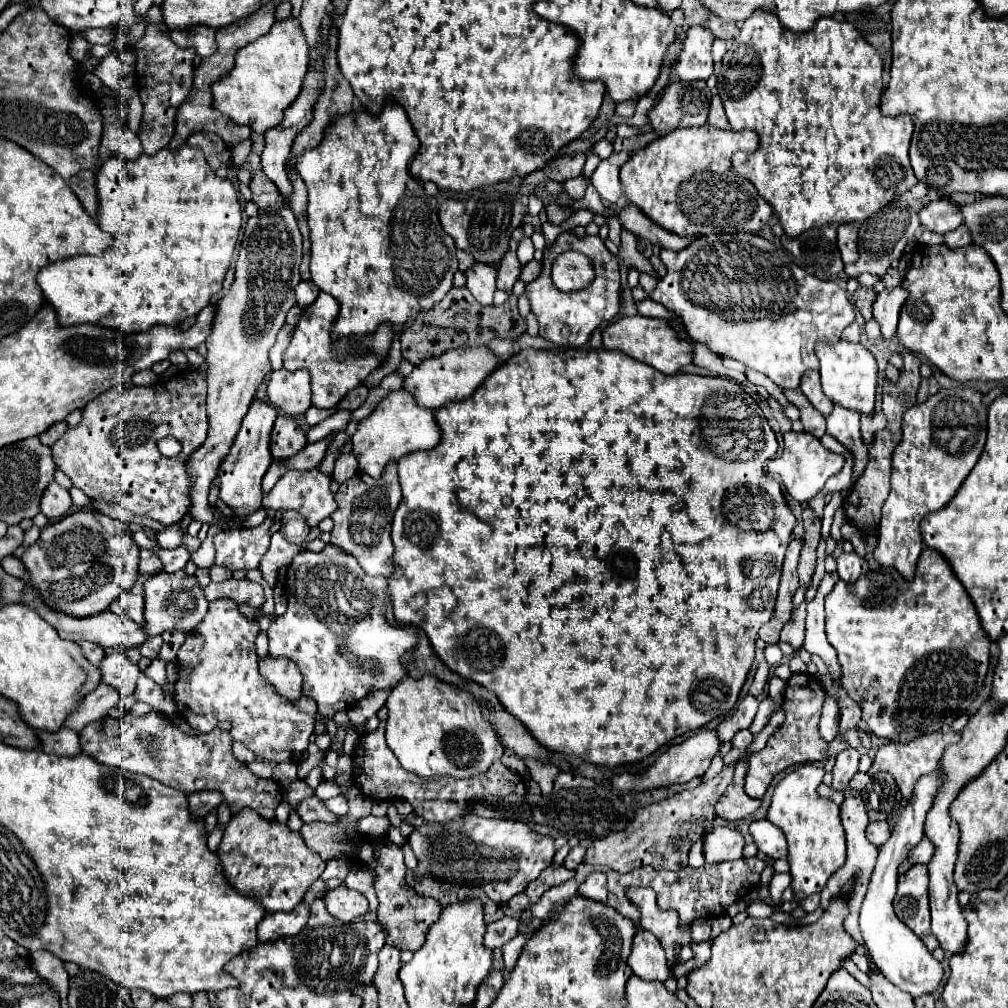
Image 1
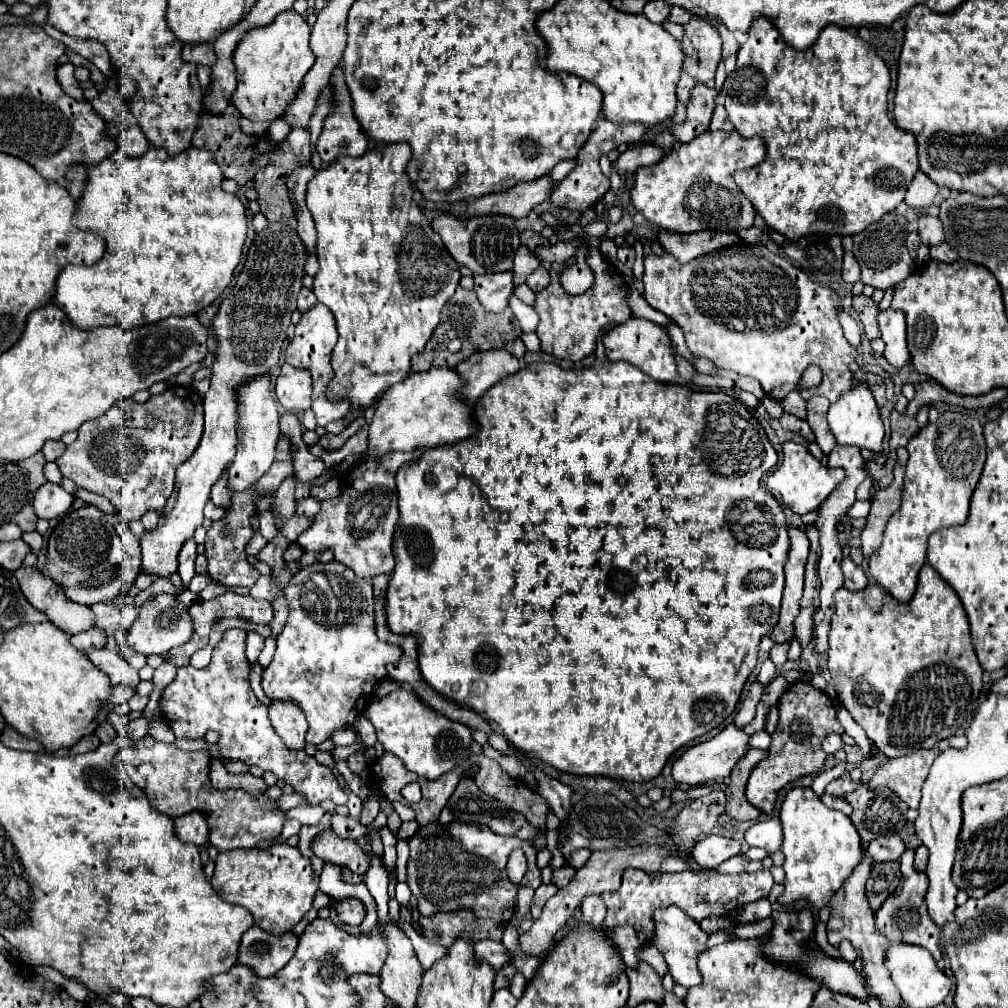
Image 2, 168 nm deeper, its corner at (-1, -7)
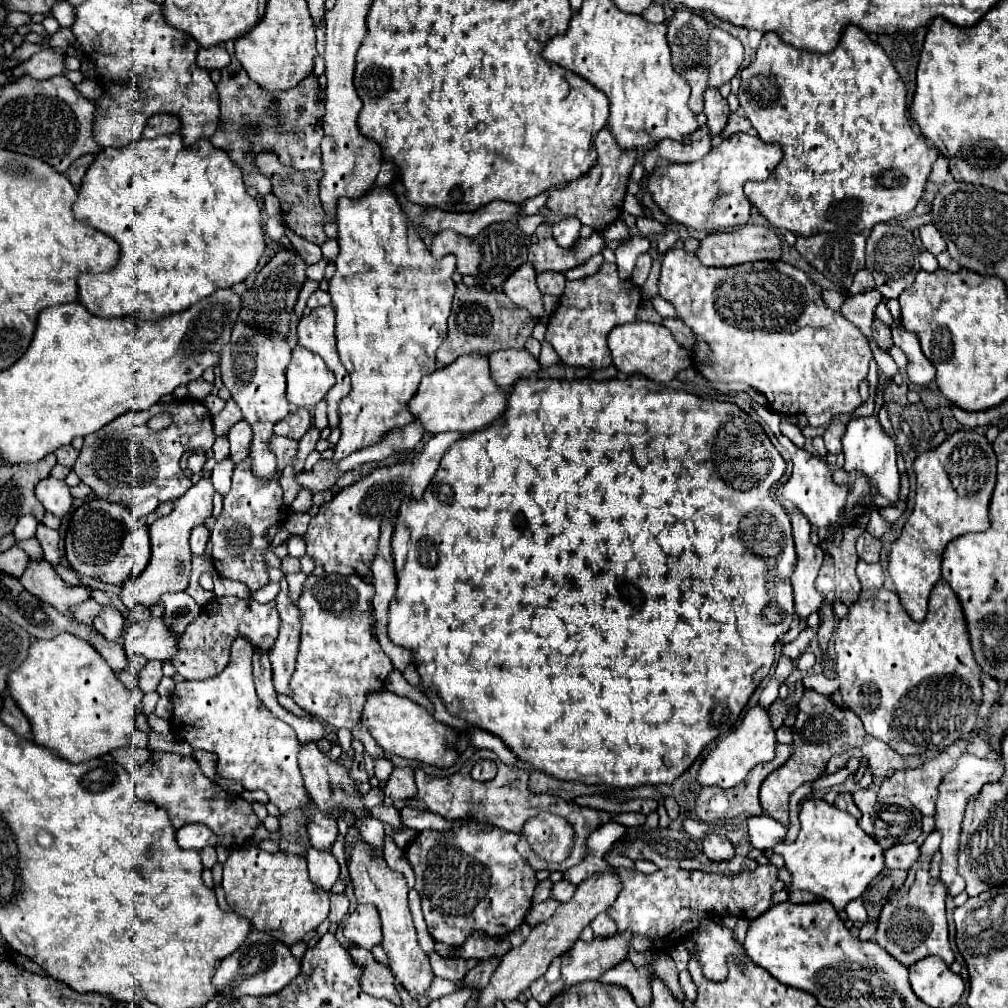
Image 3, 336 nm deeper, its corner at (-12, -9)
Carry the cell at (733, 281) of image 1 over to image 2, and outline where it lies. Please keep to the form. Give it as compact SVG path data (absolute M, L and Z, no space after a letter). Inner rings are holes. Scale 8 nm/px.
M737 244L727 250L705 254L687 264L679 264L671 254L649 254L645 256L643 284L645 300L683 328L693 356L709 358L715 368L757 378L765 394L773 400L783 400L791 390L795 390L809 364L821 366L823 382L817 390L801 390L805 400L821 394L829 398L829 402L837 402L843 392L853 388L851 366L857 364L859 354L843 336L843 328L837 318L841 308L839 296L831 288L813 282L801 268L793 266L789 258L775 254L765 246Z

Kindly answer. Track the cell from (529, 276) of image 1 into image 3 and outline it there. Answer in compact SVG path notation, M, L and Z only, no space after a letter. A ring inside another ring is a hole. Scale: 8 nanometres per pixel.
M542 272L536 276L538 282L538 290L542 294L550 294L550 296L562 296L564 292L564 274L556 274L556 272Z

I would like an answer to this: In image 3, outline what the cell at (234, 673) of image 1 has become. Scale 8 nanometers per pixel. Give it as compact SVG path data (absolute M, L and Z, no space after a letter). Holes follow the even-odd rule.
M238 636L232 644L232 656L228 666L212 678L206 680L196 680L196 682L180 682L176 684L176 690L172 694L172 704L174 704L174 712L172 712L172 728L174 732L188 742L192 748L202 748L202 750L212 750L218 754L218 774L222 778L232 778L242 782L242 786L246 790L264 790L270 798L272 804L276 804L276 808L280 810L280 814L290 814L292 810L300 810L304 814L304 828L308 830L310 842L314 848L318 850L326 850L330 848L336 838L338 838L338 826L336 820L318 810L318 806L314 804L314 800L310 800L310 794L306 792L304 784L302 784L302 774L298 768L298 738L296 732L282 722L280 718L276 718L256 696L254 690L254 680L252 680L252 654L254 654L254 646L250 644L248 638Z

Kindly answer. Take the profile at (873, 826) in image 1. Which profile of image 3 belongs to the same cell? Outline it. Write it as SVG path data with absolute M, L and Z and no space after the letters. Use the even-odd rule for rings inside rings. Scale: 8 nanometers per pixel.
M910 842L910 844L894 844L892 848L884 850L884 862L888 868L904 868L908 870L916 858L918 858L918 850L916 850L916 844Z

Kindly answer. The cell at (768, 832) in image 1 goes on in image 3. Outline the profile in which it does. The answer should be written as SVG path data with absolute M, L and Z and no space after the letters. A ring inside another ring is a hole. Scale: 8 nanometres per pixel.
M754 816L748 820L750 844L760 850L768 850L768 848L774 848L776 844L784 842L786 832L788 832L788 828L770 816Z

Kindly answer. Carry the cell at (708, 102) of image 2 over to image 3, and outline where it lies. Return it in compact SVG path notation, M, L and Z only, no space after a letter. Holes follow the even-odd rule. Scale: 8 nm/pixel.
M708 88L704 92L704 114L708 118L706 126L710 128L710 136L716 138L722 132L722 128L726 126L726 120L730 114L726 98L722 98L716 88Z

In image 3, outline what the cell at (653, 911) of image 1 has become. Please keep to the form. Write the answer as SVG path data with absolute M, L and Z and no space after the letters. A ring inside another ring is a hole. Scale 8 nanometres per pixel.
M708 920L708 924L704 922L704 926L700 924L694 930L694 936L684 942L684 946L690 952L690 956L700 964L704 976L714 982L726 978L728 974L726 958L730 954L734 954L736 958L744 956L742 946L734 942L732 930L716 924L714 920Z

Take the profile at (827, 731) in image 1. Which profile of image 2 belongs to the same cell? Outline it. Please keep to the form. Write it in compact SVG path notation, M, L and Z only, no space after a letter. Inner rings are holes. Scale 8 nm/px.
M829 734L829 736L825 738L825 742L823 742L825 754L835 754L835 752L841 750L841 748L845 748L845 742L841 740L839 734Z

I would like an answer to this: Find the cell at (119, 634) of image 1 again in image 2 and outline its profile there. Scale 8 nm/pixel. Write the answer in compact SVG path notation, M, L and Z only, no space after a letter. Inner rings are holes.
M21 566L19 570L15 570L15 578L25 598L37 610L45 612L47 618L63 632L77 634L95 626L89 606L67 600L63 588L55 586L55 582L41 574L37 568Z

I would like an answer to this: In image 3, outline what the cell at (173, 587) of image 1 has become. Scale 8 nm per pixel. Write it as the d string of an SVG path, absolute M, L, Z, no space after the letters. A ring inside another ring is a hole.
M164 616L148 618L144 622L132 624L126 634L128 654L142 654L148 660L172 660L178 652L180 638L164 622Z

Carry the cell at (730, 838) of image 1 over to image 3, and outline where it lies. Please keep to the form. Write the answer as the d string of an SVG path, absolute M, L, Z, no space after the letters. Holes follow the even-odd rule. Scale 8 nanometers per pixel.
M712 832L712 834L704 836L702 852L710 860L714 860L714 862L718 862L718 860L730 860L734 856L734 844L726 836Z

